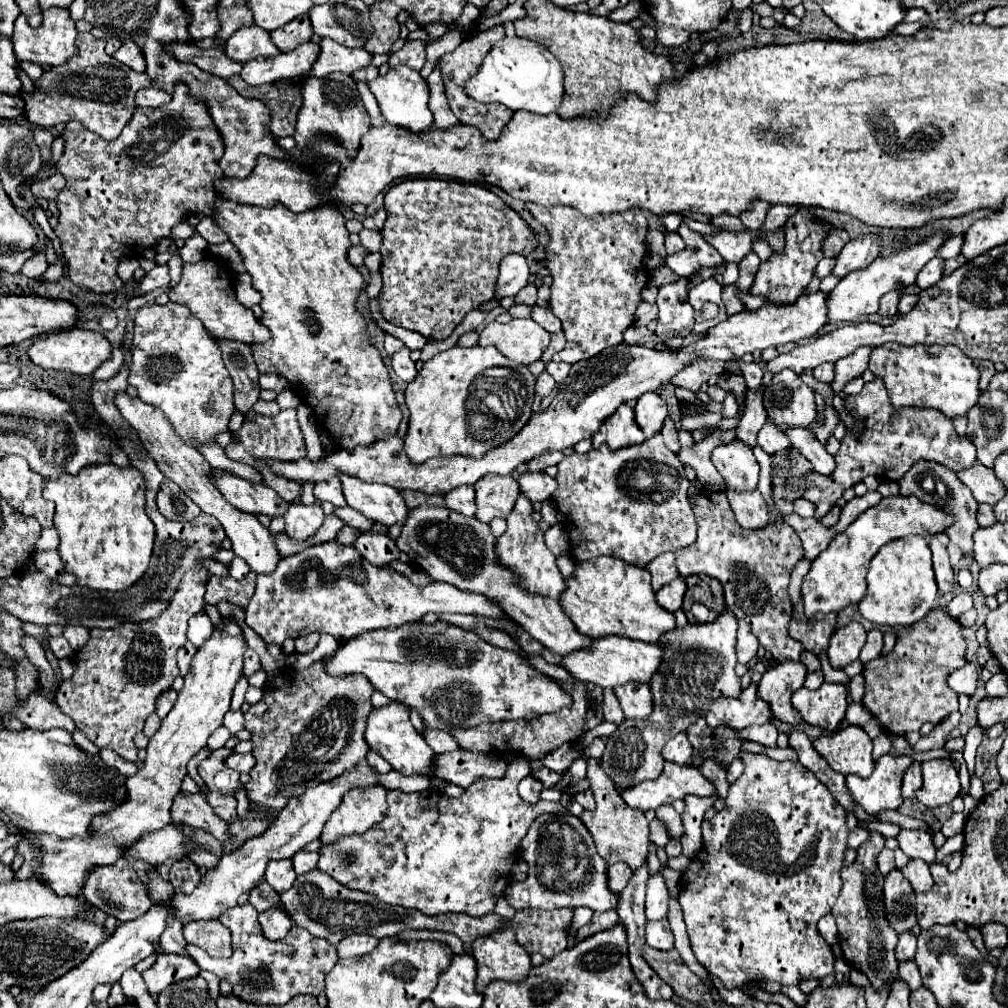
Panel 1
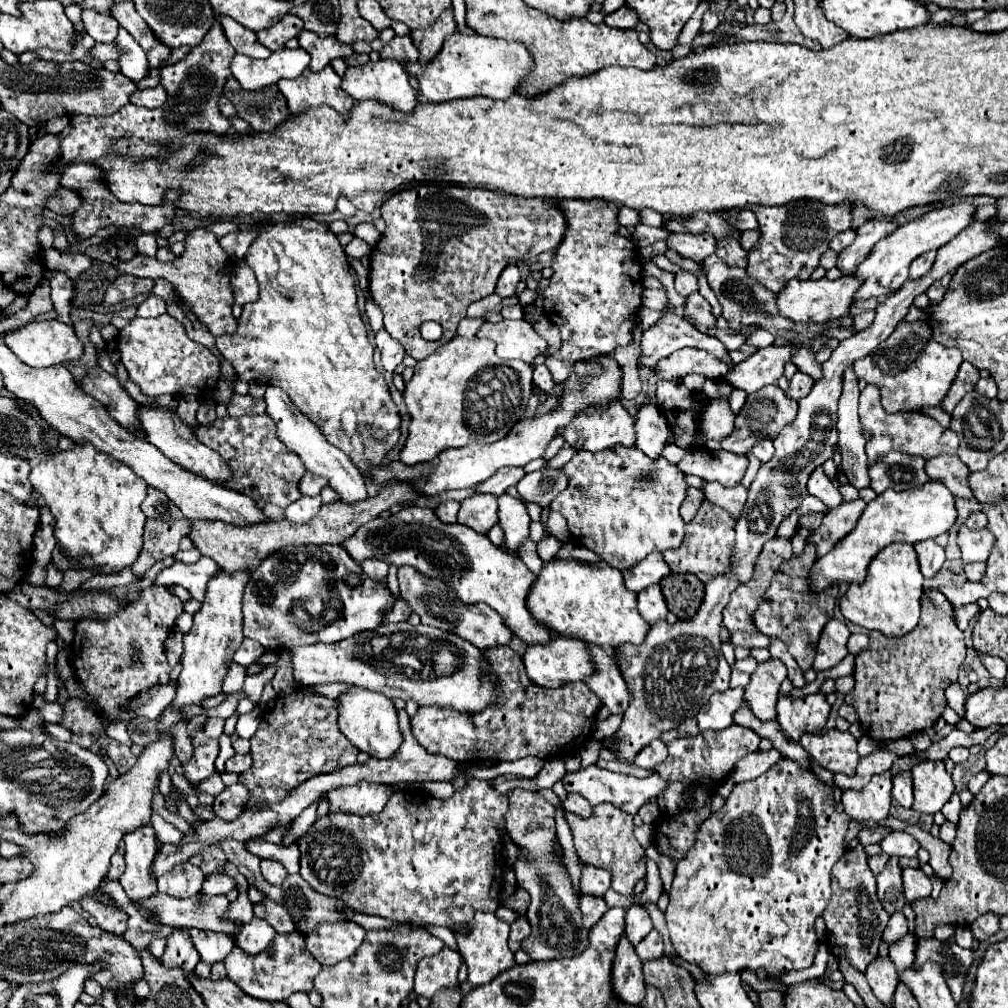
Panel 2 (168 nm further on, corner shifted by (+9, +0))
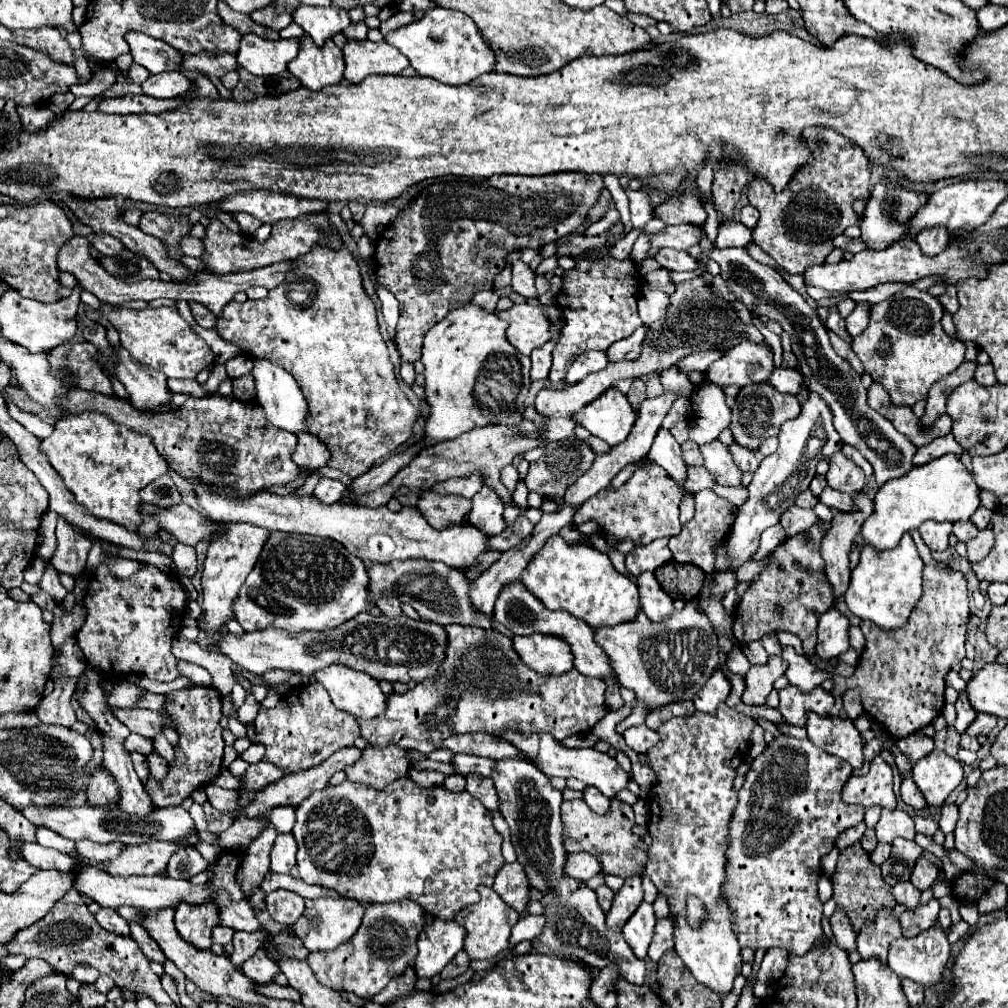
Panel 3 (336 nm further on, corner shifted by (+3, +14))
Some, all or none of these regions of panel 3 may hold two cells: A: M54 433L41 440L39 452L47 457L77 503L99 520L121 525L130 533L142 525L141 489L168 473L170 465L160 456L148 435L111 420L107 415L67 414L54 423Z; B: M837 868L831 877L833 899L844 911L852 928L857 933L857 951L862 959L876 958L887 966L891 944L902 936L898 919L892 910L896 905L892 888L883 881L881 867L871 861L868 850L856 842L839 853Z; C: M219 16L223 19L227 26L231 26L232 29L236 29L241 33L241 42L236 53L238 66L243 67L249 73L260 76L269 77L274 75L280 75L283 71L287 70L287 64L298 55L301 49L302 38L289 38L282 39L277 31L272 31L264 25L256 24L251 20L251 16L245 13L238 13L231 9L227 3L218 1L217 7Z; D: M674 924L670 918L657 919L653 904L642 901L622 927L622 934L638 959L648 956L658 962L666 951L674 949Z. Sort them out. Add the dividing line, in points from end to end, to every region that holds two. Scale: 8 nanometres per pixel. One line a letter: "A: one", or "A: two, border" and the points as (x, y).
A: one
B: two, border (891, 910), (882, 909), (874, 917), (873, 921), (867, 923), (858, 934)
C: two, border (241, 35), (253, 33), (264, 38), (280, 38)
D: two, border (657, 919), (647, 947), (648, 955)

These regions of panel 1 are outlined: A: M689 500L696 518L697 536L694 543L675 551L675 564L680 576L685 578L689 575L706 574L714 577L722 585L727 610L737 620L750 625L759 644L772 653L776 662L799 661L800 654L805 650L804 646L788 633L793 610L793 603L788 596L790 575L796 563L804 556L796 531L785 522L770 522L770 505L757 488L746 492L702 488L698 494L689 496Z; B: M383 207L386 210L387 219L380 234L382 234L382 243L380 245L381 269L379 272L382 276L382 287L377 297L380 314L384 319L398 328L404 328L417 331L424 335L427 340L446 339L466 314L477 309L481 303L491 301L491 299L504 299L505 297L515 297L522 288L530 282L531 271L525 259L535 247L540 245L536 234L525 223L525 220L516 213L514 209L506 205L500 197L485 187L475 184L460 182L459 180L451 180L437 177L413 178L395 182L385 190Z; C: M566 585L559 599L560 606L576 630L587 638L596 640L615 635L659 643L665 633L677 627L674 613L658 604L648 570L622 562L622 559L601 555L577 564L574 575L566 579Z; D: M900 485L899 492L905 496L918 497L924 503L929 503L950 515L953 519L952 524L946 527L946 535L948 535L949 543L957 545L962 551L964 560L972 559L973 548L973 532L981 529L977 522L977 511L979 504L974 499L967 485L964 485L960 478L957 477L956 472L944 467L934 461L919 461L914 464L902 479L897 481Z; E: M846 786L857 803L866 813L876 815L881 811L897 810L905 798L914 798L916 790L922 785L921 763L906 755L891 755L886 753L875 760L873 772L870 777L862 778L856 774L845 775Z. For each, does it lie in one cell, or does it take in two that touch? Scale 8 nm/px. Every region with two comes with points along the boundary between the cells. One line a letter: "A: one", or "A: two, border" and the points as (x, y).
A: two, border (726, 490), (725, 495), (734, 518), (743, 528), (758, 529), (770, 523)
B: two, border (524, 256), (510, 252), (500, 261), (494, 287), (494, 298)
C: one
D: one
E: two, border (913, 760), (905, 769), (901, 778), (900, 793), (905, 797)

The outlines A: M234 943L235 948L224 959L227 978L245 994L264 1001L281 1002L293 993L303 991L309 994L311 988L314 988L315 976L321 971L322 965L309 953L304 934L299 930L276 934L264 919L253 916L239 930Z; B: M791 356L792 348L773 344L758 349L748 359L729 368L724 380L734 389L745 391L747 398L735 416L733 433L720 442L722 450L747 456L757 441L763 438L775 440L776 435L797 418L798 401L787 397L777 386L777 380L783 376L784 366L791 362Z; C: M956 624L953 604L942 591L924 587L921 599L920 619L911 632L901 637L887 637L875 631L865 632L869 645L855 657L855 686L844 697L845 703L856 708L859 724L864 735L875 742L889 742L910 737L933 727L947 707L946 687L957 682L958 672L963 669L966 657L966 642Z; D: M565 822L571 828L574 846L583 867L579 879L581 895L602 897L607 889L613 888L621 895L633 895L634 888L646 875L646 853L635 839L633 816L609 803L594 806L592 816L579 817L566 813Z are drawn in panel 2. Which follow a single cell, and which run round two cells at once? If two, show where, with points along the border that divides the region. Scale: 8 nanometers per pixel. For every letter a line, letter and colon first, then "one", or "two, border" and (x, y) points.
A: two, border (276, 934), (268, 945), (256, 954), (249, 954), (235, 946)
B: two, border (776, 384), (768, 384), (759, 390), (747, 394)
C: one
D: two, border (583, 864), (592, 864), (607, 870), (611, 875), (611, 887)

